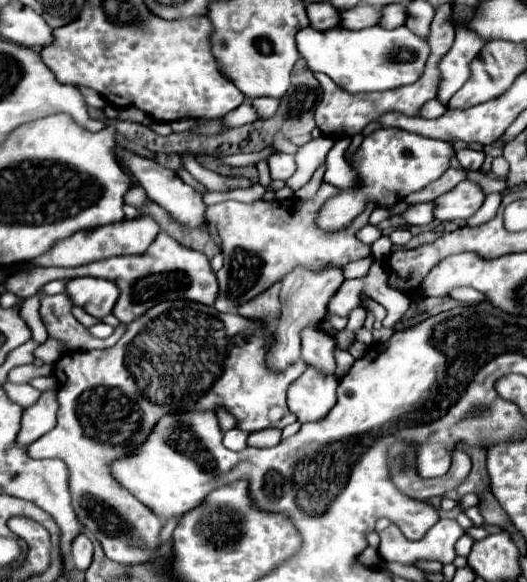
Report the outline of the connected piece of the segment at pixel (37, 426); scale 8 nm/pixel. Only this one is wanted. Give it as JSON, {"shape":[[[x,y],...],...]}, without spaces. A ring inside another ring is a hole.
{"shape":[[[44,391],[40,399],[24,409],[22,415],[22,429],[18,433],[16,443],[20,447],[26,447],[34,443],[38,437],[48,433],[56,425],[56,413],[58,413],[58,397],[52,391]]]}

